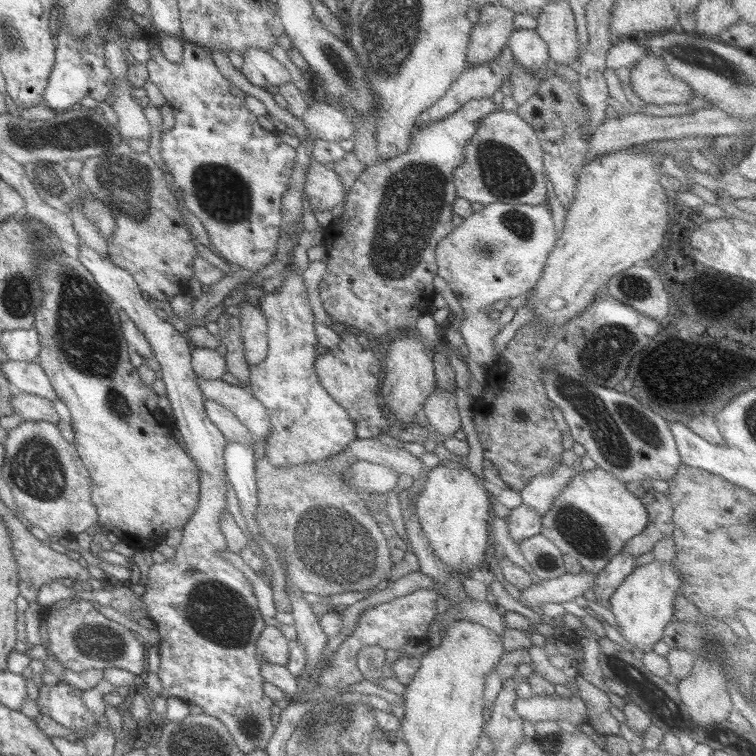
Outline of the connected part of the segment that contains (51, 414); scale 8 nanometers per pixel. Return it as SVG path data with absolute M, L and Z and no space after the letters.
M15 392L10 398L12 414L21 417L23 421L45 421L57 424L58 416L52 402L40 396Z

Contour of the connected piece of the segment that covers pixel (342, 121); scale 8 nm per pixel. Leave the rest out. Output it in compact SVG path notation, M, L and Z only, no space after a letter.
M310 101L300 120L306 132L319 140L338 143L352 138L353 125L350 117L343 110L325 102Z

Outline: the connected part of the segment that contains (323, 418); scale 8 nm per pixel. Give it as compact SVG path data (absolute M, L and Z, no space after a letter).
M293 256L285 267L285 278L274 293L266 293L263 297L249 297L248 302L259 304L260 311L266 320L267 347L265 359L261 363L249 366L249 391L265 408L268 416L268 433L264 440L264 457L273 468L295 466L305 462L321 463L322 460L345 450L346 446L355 439L355 421L346 414L325 389L319 384L314 373L314 362L321 349L318 349L314 334L315 318L309 309L305 284L301 274L292 267Z

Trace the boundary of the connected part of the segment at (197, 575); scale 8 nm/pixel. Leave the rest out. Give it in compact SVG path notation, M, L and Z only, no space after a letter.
M79 240L79 245L75 247L77 250L77 260L87 272L89 276L93 278L93 282L103 294L108 296L108 299L113 303L114 307L118 310L121 310L123 314L139 329L139 332L143 334L145 341L148 343L148 346L152 353L152 359L157 361L157 364L160 366L161 371L161 380L165 385L166 395L165 397L169 401L173 416L171 417L172 429L174 434L179 442L182 444L183 449L188 454L188 457L193 461L194 467L198 472L197 484L199 484L199 495L198 501L193 511L193 514L189 517L189 520L180 528L181 530L181 540L179 544L174 546L174 553L170 559L165 559L163 563L157 565L152 565L148 568L147 581L144 585L145 593L140 596L142 600L142 607L147 613L148 618L155 623L155 632L157 633L158 641L158 656L159 656L159 670L157 671L157 677L161 681L161 686L163 688L163 693L169 697L178 697L183 699L183 702L187 705L193 705L199 707L205 715L208 715L210 718L215 718L217 721L223 724L223 727L227 730L227 733L231 736L234 745L237 746L237 750L243 755L249 754L249 752L255 752L255 750L264 750L274 732L273 722L271 722L271 714L269 709L273 706L271 699L267 698L263 694L263 678L260 674L260 662L257 662L257 659L254 655L254 644L256 638L259 636L261 629L264 627L265 622L258 611L256 600L254 594L252 593L252 584L249 584L249 581L239 572L234 566L231 566L220 554L225 551L226 545L219 530L218 519L221 517L222 512L225 510L225 479L223 479L224 470L223 470L223 461L222 454L224 451L224 446L226 443L225 437L222 435L222 432L219 432L219 429L207 418L207 415L204 411L202 392L200 387L197 384L197 376L192 371L190 365L190 349L186 344L185 338L177 332L177 329L173 328L173 325L170 321L166 321L161 317L157 317L153 312L153 306L145 299L141 297L141 292L137 289L135 282L129 277L129 274L126 274L122 269L115 267L109 258L101 258L100 255L96 254L94 251L86 247L81 240Z

